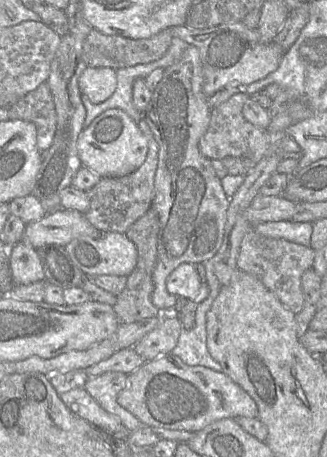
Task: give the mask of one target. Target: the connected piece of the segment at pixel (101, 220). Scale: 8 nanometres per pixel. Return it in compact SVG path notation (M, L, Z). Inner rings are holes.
M141 113L141 114L143 115L143 118L139 121L137 126L140 129L140 131L142 132L142 134L144 135L144 137L146 138L147 147L148 147L148 152L147 152L147 156L146 156L144 163L136 171L134 171L133 173L131 173L129 175L126 175L123 177L102 177L97 185L95 185L92 189L90 189L89 191L86 192L89 202L90 202L90 209L84 215L87 218L87 220L101 232L119 232L119 233L125 234L126 231L128 230L128 228L135 221L137 221L139 218L141 218L151 208L152 200L154 197L154 178L155 178L155 173L156 173L156 169L157 169L157 165L158 165L158 145L157 145L157 142L154 139L154 136L145 120L144 113Z

